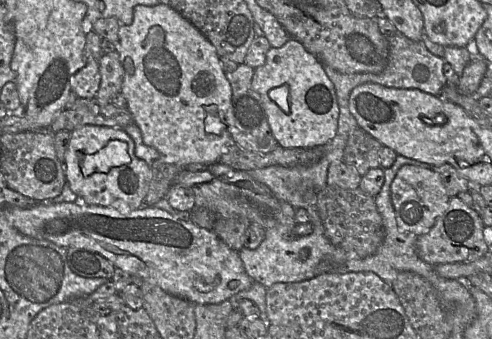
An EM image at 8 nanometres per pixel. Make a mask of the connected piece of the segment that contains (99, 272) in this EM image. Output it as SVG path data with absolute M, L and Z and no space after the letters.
M67 248L67 260L76 274L88 277L103 277L111 280L116 267L101 254L84 248Z

